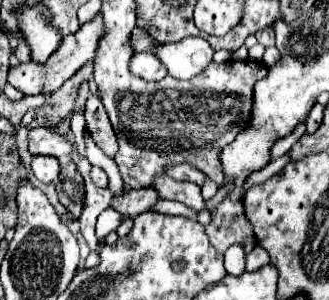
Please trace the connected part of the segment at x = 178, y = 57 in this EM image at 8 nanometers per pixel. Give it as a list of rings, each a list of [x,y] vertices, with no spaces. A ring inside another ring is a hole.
[[[134,27],[132,47],[136,53],[154,53],[176,79],[190,79],[202,73],[212,63],[212,47],[202,37],[188,37],[180,43],[160,45],[148,37],[144,29]]]

